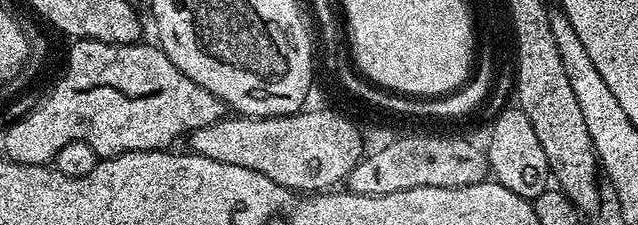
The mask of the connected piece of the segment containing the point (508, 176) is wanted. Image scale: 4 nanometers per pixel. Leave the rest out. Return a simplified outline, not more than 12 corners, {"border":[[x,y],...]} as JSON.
{"border":[[520,109],[489,131],[496,182],[532,201],[551,183],[547,153]]}

